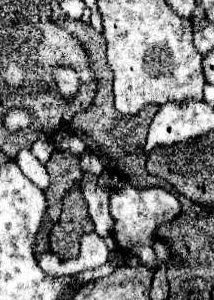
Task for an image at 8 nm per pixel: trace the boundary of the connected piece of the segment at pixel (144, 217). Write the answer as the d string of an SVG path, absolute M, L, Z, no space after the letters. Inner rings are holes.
M126 183L120 189L112 191L112 195L110 195L110 213L116 221L112 235L118 241L120 251L128 257L140 257L142 263L148 265L148 267L156 267L154 251L152 251L152 243L156 239L156 227L162 225L162 223L172 221L180 213L178 197L168 193L166 189L160 189L160 187L136 189L134 185Z

